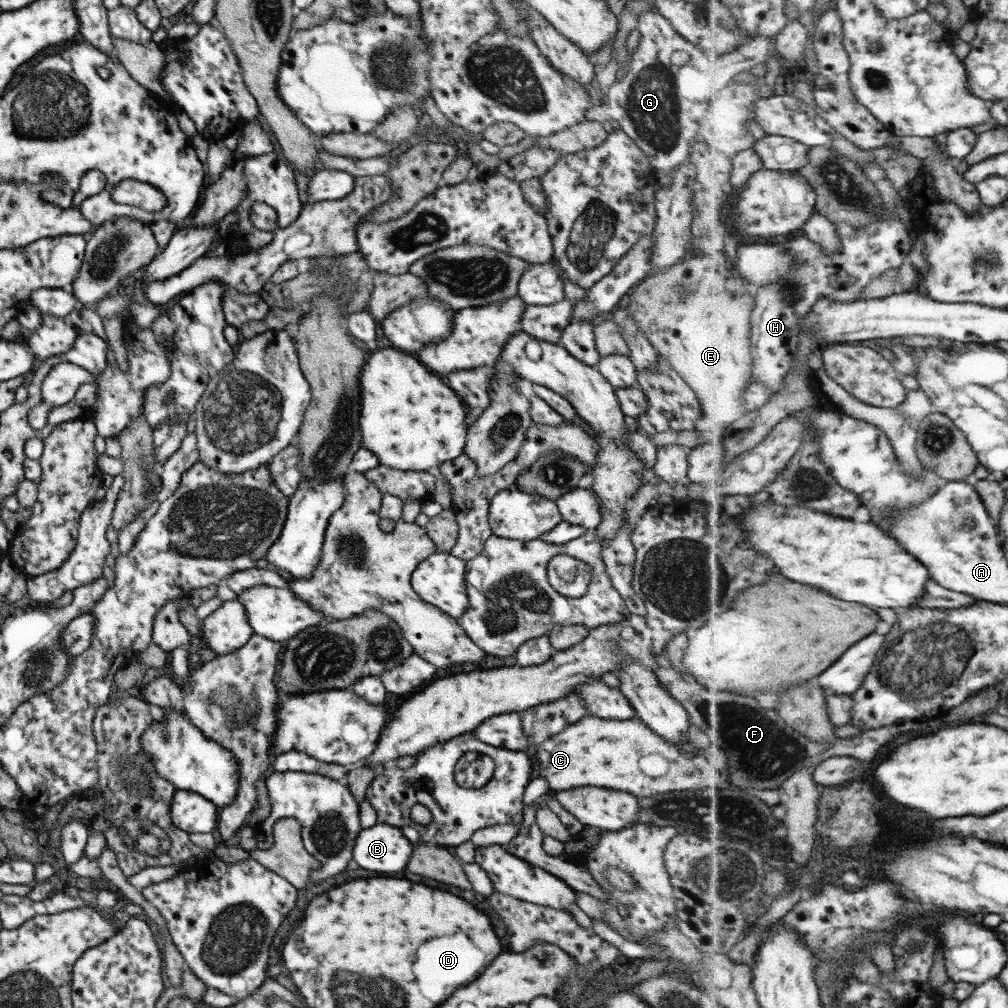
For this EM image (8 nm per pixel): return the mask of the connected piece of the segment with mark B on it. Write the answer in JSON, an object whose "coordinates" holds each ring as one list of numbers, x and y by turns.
{"coordinates":[[379,822,357,834,351,857,359,870,399,872,411,857,413,844,407,841,400,827]]}

